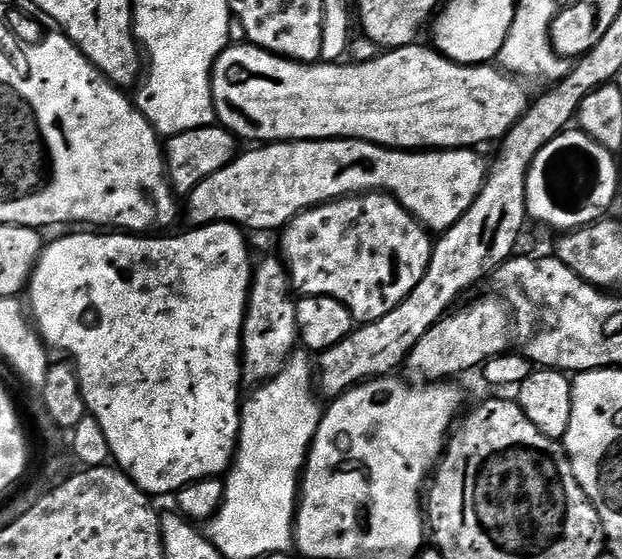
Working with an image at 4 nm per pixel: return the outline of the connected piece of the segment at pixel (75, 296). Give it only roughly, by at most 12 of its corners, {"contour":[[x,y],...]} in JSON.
{"contour":[[228,222],[73,230],[31,320],[150,497],[228,473],[255,271]]}

